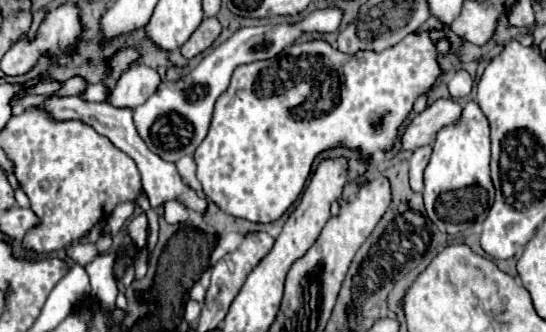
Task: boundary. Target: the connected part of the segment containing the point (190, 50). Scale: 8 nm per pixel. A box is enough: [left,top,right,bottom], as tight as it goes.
[182,18,222,58]

